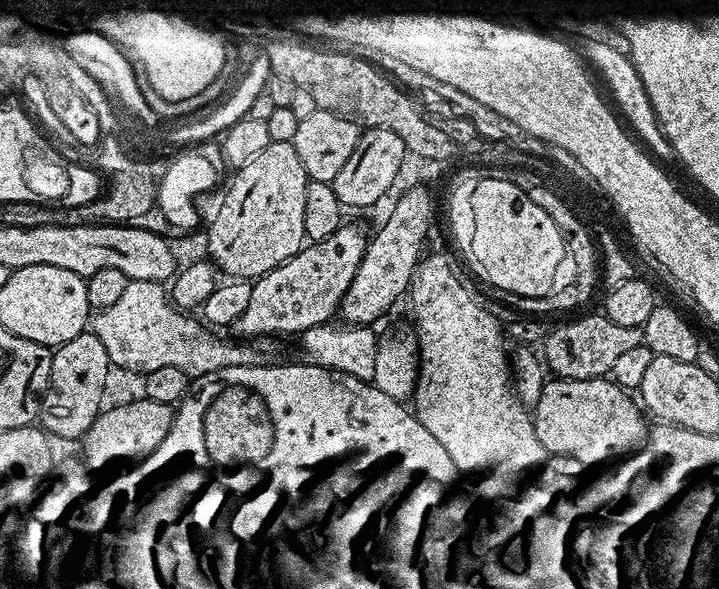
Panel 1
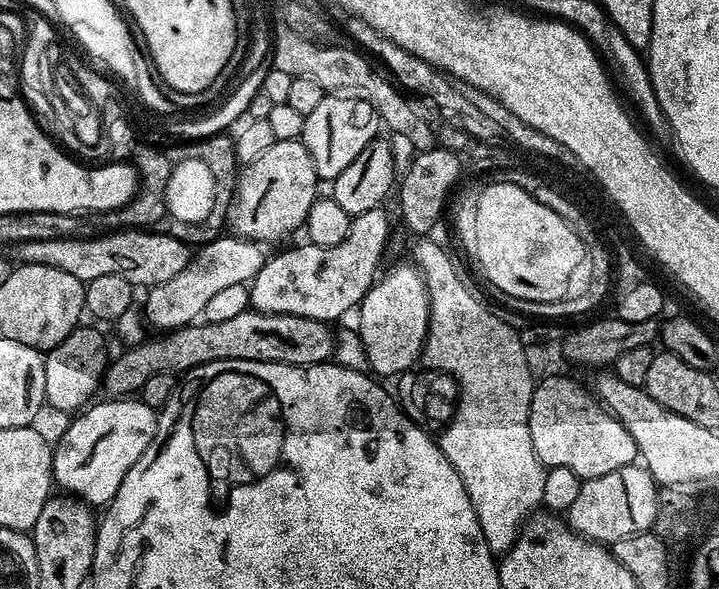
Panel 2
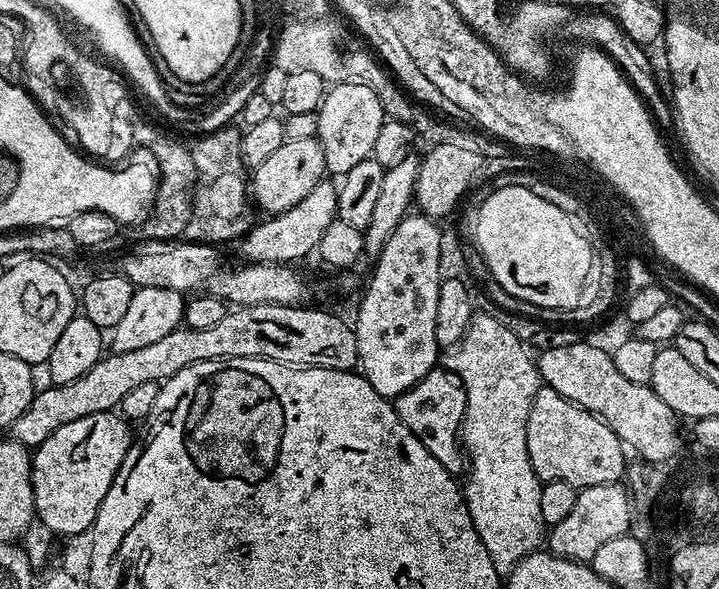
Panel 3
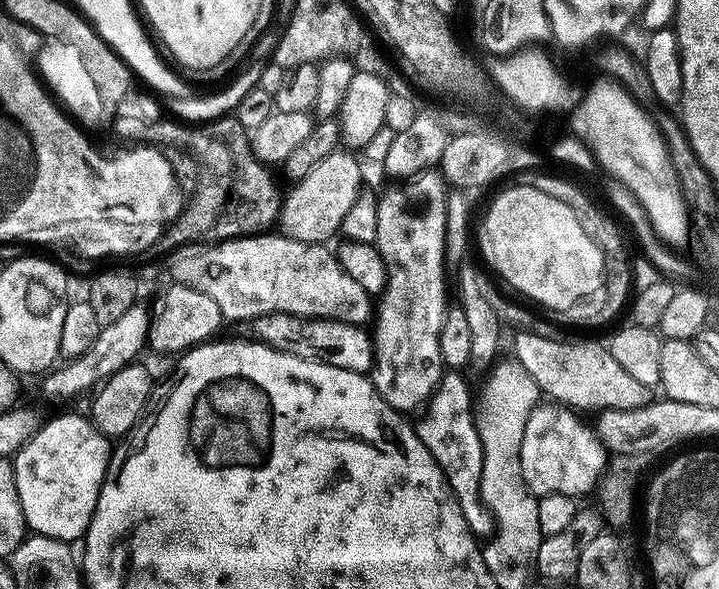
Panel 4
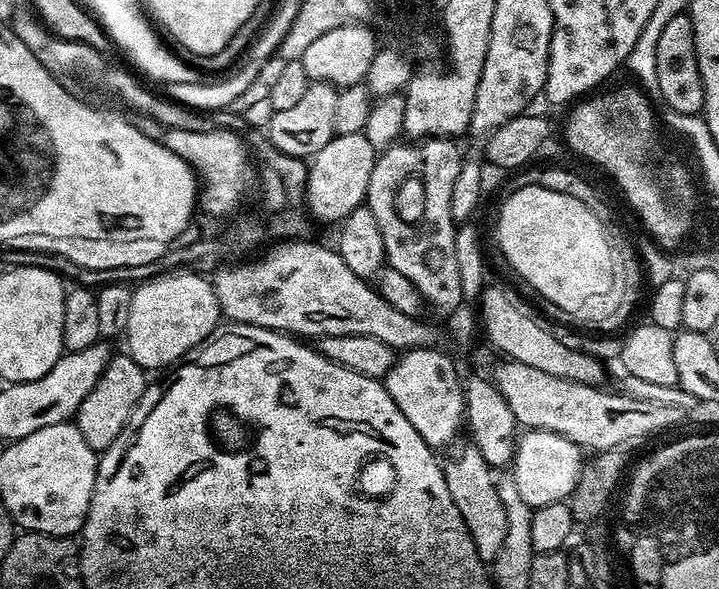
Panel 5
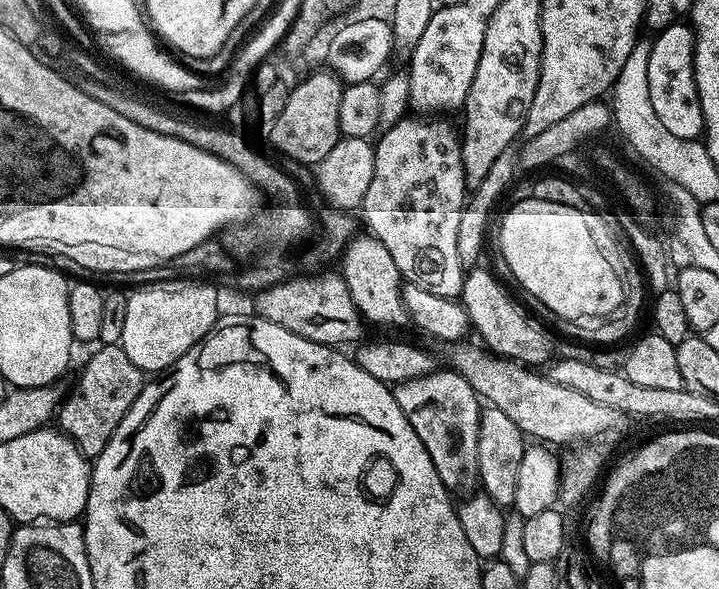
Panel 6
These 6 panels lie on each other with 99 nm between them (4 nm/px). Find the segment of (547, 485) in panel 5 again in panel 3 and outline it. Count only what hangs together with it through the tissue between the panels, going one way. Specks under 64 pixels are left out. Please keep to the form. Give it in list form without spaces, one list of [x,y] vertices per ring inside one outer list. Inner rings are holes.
[[[547,386],[540,387],[538,394],[534,394],[534,402],[530,406],[530,418],[526,422],[526,450],[530,450],[530,466],[534,466],[534,474],[538,474],[542,482],[570,482],[570,486],[577,490],[586,486],[617,483],[626,472],[626,445],[620,441],[618,434],[614,434],[614,430],[610,430],[610,426],[606,426],[606,422],[599,420],[593,412],[562,398],[562,394]]]

